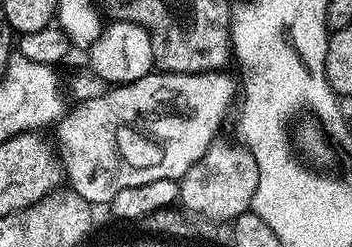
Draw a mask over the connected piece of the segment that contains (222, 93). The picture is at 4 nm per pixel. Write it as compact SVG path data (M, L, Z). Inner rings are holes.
M154 70L130 84L110 87L109 91L97 98L74 103L74 108L70 112L68 109L55 125L64 179L90 206L108 206L119 190L143 186L143 182L180 181L218 139L220 132L217 131L233 104L235 80L229 74L225 70L196 74Z

